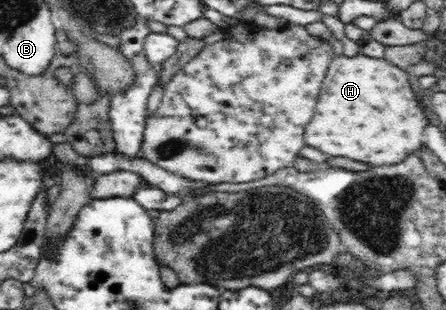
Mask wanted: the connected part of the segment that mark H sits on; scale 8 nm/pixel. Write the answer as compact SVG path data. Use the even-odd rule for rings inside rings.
M360 53L353 57L336 55L322 81L314 117L306 124L303 136L306 146L320 149L330 157L340 155L368 165L396 165L400 157L408 157L408 153L416 154L416 151L426 147L422 140L426 123L428 118L410 87L407 70L388 64L384 58L374 59Z

